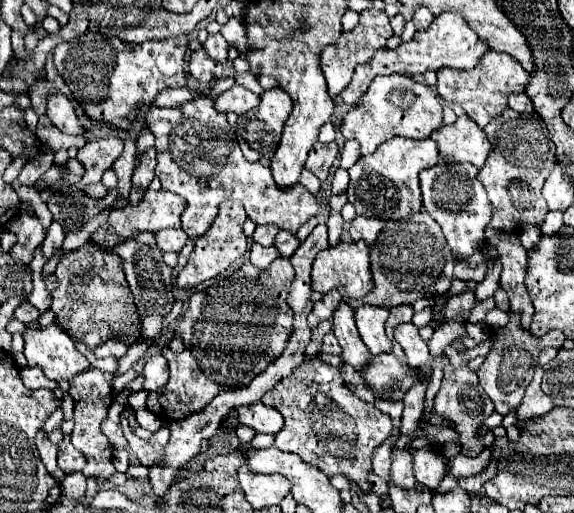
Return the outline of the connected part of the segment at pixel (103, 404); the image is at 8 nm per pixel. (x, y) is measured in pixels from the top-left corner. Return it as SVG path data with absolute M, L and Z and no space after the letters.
M88 369L76 375L76 379L70 379L70 389L68 393L74 399L74 431L72 431L72 445L80 449L86 455L86 467L84 475L96 479L96 483L104 483L112 473L116 473L112 465L112 449L106 439L106 435L100 431L100 423L108 413L108 407L112 403L112 379L116 377L114 373L106 373L102 369Z

